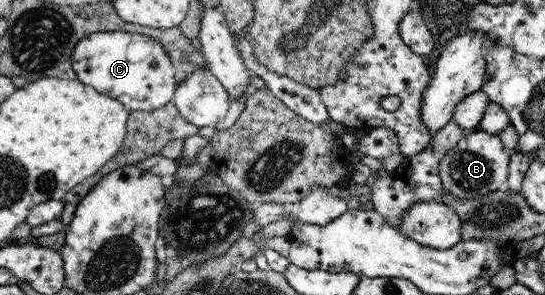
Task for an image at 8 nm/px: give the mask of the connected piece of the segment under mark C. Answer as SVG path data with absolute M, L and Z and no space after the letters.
M99 31L79 40L72 56L72 69L77 80L91 85L112 99L118 99L130 112L154 111L168 105L174 99L175 67L163 46L151 37L126 31Z

